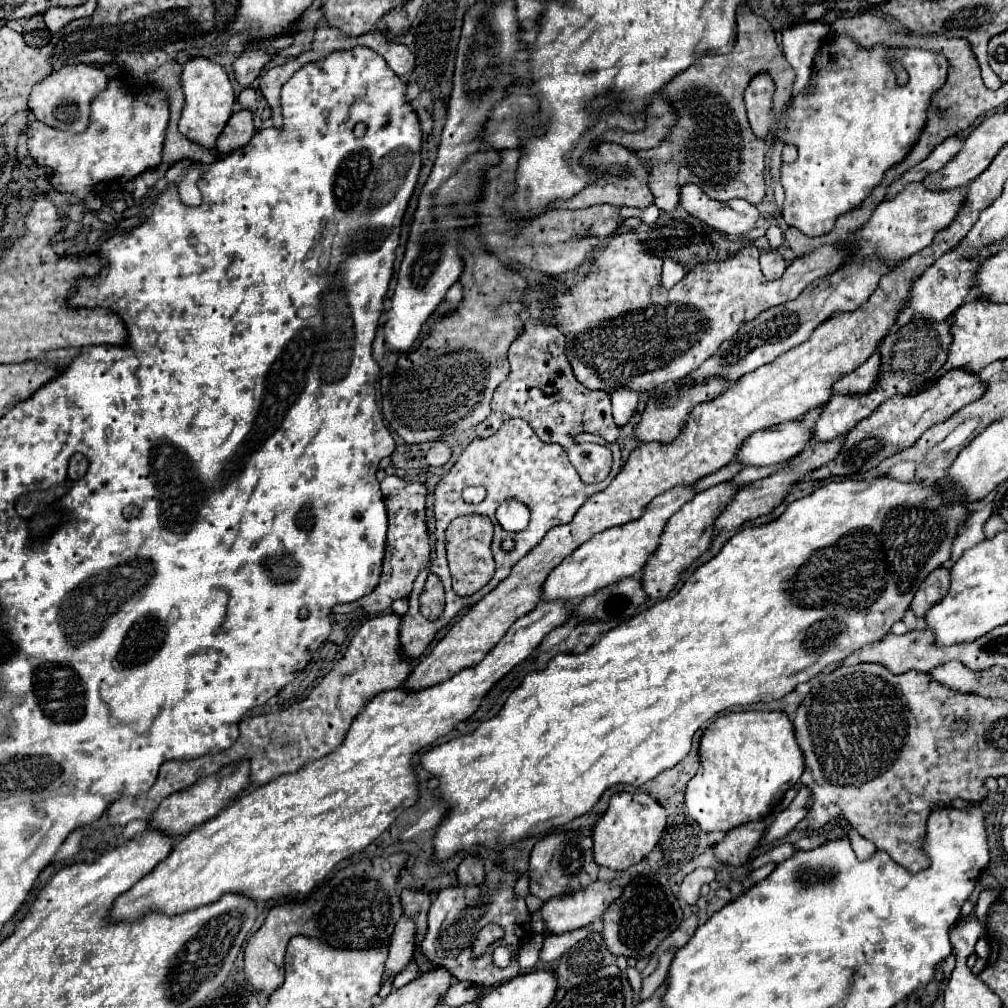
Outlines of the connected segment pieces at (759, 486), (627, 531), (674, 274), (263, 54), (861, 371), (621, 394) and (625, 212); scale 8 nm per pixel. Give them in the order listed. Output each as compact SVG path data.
M841 441L815 443L815 445L807 447L807 449L803 449L803 451L801 451L799 455L795 455L793 459L789 459L789 463L787 463L785 467L781 467L779 471L775 471L773 475L763 477L763 479L759 479L759 481L753 481L753 483L747 483L747 485L739 487L737 493L733 495L733 499L729 501L729 505L725 507L725 511L717 517L717 521L715 521L715 531L713 531L713 533L733 531L733 529L741 527L745 521L751 521L751 519L755 519L755 517L761 517L761 515L771 513L771 509L773 509L775 505L779 505L779 503L785 499L785 495L789 493L789 489L791 489L793 483L797 483L805 473L809 473L809 471L817 469L819 465L825 465L827 461L831 461L833 457L837 457L839 449L841 449Z
M675 487L659 497L655 497L645 509L643 515L625 525L605 529L591 537L587 543L577 547L569 557L565 557L545 579L541 587L541 601L579 601L623 577L639 575L647 557L657 549L659 535L663 525L683 503L687 503L695 493L691 487Z
M675 261L663 263L663 275L661 275L661 287L663 289L671 289L683 277L685 277L685 269L679 263L675 263Z
M253 51L253 53L241 55L241 57L233 63L237 83L241 83L243 87L249 87L249 85L255 81L255 77L259 75L261 67L263 67L269 59L271 59L271 57L267 55L267 51Z
M875 351L863 365L859 365L853 373L839 377L833 385L833 393L867 393L871 385L875 385L875 373L879 373L881 355Z
M617 389L611 393L611 403L613 403L613 419L617 425L625 425L631 415L637 411L637 395L631 389Z
M649 205L645 209L621 209L621 217L627 219L627 217L639 217L645 225L651 225L657 221L659 217L659 209L655 205Z

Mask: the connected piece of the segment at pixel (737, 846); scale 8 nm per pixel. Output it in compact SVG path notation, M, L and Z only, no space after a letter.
M757 821L727 831L727 835L713 845L715 859L729 865L745 865L749 861L749 853L757 847L763 833L765 833L765 821Z

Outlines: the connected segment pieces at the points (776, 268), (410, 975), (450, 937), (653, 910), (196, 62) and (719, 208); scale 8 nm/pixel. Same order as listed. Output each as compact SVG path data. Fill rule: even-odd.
M767 249L761 253L761 271L767 279L777 279L785 271L785 259L781 257L779 251Z
M411 961L409 965L407 965L407 969L403 969L394 979L394 987L395 988L401 988L407 983L411 983L413 979L417 977L417 965Z
M495 867L491 873L487 873L485 881L479 887L451 887L439 891L437 899L431 903L427 923L429 931L421 943L423 955L437 967L449 969L459 981L471 981L485 987L495 987L503 981L511 981L519 975L519 965L513 957L511 965L505 969L497 969L491 963L491 951L499 943L491 943L483 955L473 955L473 943L477 939L477 933L489 925L497 923L505 935L505 945L515 947L513 953L517 953L517 947L521 941L529 935L529 911L525 907L525 899L513 897L513 885L517 881L517 875L513 871L505 871L503 867Z
M639 875L623 887L621 897L615 899L603 915L603 939L613 955L625 955L635 959L649 957L659 941L663 941L673 929L677 929L681 921L681 903L671 893L671 889L663 887L651 877Z
M195 57L183 65L179 81L183 87L183 95L185 95L185 107L183 107L181 121L179 121L179 131L189 141L193 141L201 147L213 149L215 139L223 131L227 119L231 117L233 103L235 103L235 95L233 95L233 87L229 83L229 77L223 71L223 67L219 63L215 63L213 59Z
M685 185L681 189L681 207L693 217L727 235L745 235L759 219L755 205L743 199L733 199L727 203L713 201L697 185Z

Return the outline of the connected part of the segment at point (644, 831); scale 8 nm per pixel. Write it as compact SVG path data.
M615 793L607 811L593 827L593 857L609 869L627 869L639 863L661 839L667 823L665 809L649 793Z

